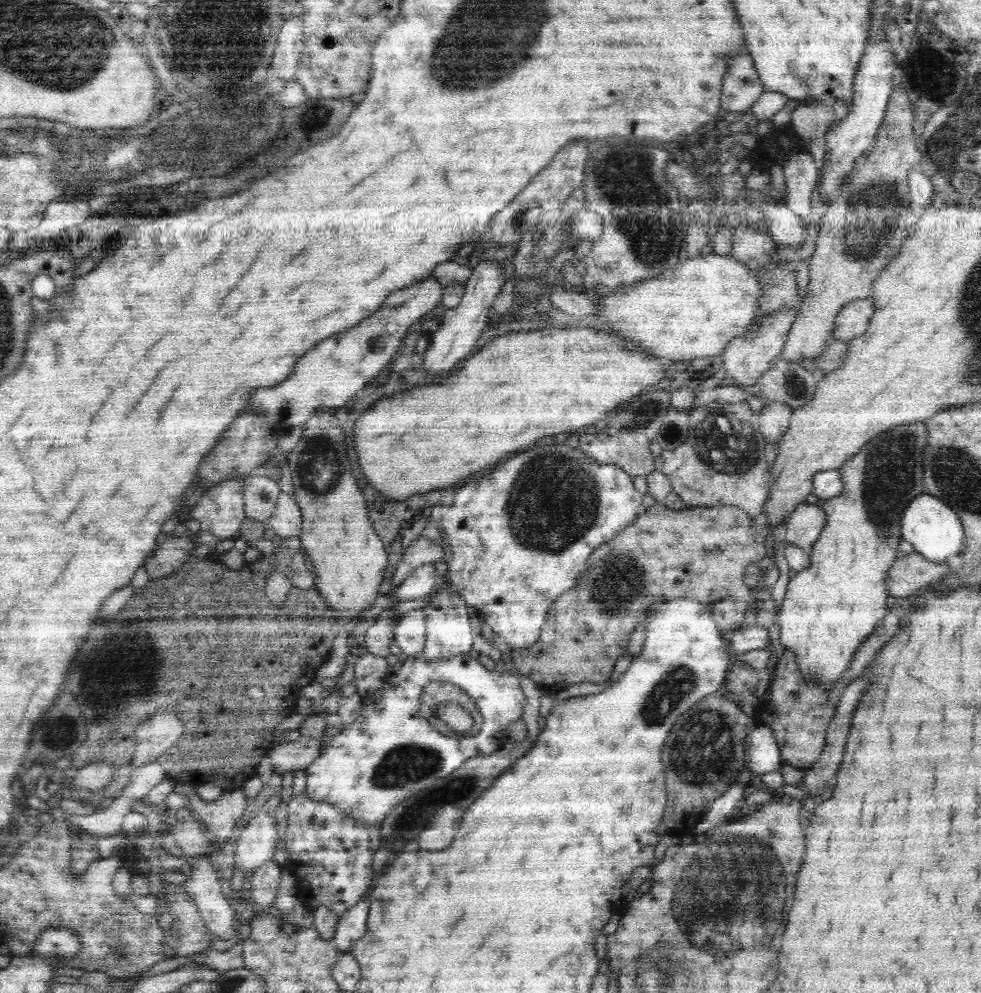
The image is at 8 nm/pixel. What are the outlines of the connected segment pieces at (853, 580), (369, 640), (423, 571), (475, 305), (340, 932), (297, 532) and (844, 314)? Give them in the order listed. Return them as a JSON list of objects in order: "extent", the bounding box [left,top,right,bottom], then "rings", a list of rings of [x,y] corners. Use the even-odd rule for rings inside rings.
[{"extent":[779,420,928,690],"rings":[[[922,420],[886,430],[870,441],[858,455],[848,458],[840,466],[844,490],[822,505],[826,524],[810,549],[810,566],[790,579],[779,610],[780,643],[796,655],[800,673],[820,685],[822,690],[832,689],[843,678],[853,662],[856,650],[886,616],[886,600],[890,595],[886,590],[886,576],[900,555],[898,544],[903,538],[900,520],[909,502],[924,490],[923,455],[928,441],[927,426]]]},{"extent":[364,606,400,658],"rings":[[[395,606],[392,609],[388,607],[385,611],[382,611],[378,618],[374,620],[374,624],[366,630],[364,642],[369,653],[384,658],[390,655],[390,644],[395,642],[393,630],[400,618],[394,611]],[[394,618],[397,618],[395,626]]]},{"extent":[395,560,442,601],"rings":[[[431,560],[412,570],[410,576],[395,589],[397,597],[402,601],[426,597],[442,580],[434,571],[434,562]]]},{"extent":[418,260,508,378],"rings":[[[484,260],[476,266],[472,266],[470,278],[464,286],[465,293],[460,305],[457,308],[446,310],[439,329],[427,336],[428,346],[423,350],[418,350],[418,352],[423,351],[424,354],[424,360],[421,363],[421,369],[424,372],[438,378],[444,372],[450,372],[460,362],[460,358],[470,354],[470,350],[474,348],[476,340],[482,334],[486,316],[492,316],[493,303],[496,295],[501,292],[506,278],[508,278],[508,274],[504,273],[504,269],[498,267],[498,262],[492,263],[489,260]]]},{"extent":[333,895,369,954],"rings":[[[365,895],[361,900],[358,900],[350,910],[339,917],[339,922],[333,939],[335,947],[339,954],[342,952],[353,952],[354,944],[362,938],[367,931],[369,897]]]},{"extent":[264,493,303,539],"rings":[[[281,493],[272,516],[264,522],[266,528],[274,530],[282,539],[300,536],[303,528],[301,510],[294,495]]]},{"extent":[832,296,875,342],"rings":[[[872,296],[869,298],[850,302],[836,318],[832,335],[834,338],[850,342],[852,338],[858,338],[865,334],[868,328],[868,322],[872,319],[875,312],[875,305]]]}]

